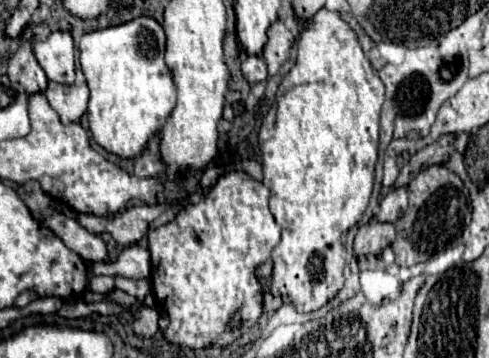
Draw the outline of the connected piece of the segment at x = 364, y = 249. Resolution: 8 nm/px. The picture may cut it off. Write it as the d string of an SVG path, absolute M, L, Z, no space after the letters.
M370 220L368 224L358 228L358 234L354 238L354 252L356 256L380 254L392 242L394 242L394 224Z

